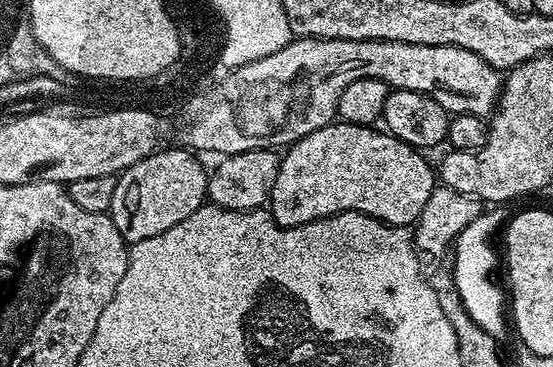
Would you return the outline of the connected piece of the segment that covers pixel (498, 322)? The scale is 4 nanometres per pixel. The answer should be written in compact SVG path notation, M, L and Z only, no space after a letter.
M508 203L492 205L480 211L477 218L469 222L468 226L465 226L465 230L453 242L453 252L455 248L454 291L458 293L463 308L470 318L480 328L489 333L492 339L500 342L505 340L504 337L507 332L509 334L509 324L504 291L502 294L491 276L497 264L497 258L491 246L491 238L498 229L499 231L502 229L502 226L509 221L512 214L512 207Z

